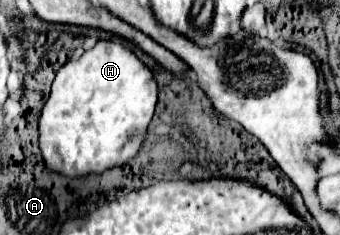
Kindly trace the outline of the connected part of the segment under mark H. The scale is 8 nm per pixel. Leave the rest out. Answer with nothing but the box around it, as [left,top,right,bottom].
[38,41,158,179]

